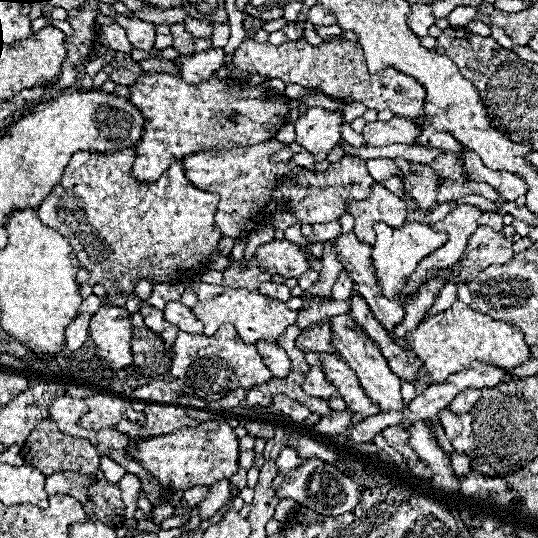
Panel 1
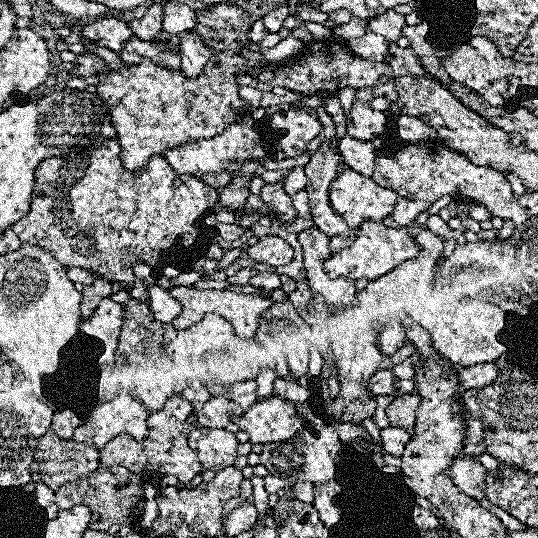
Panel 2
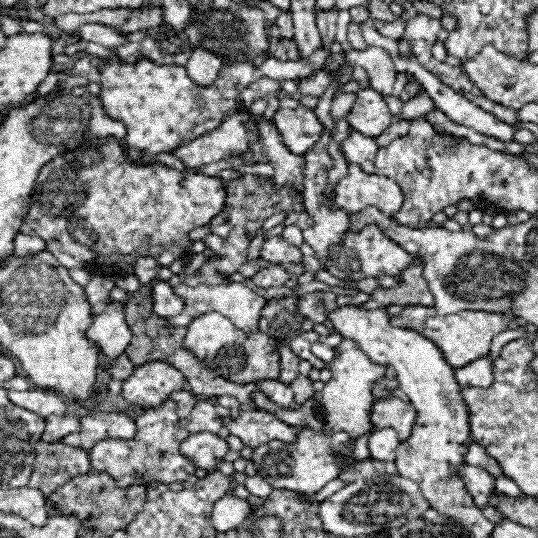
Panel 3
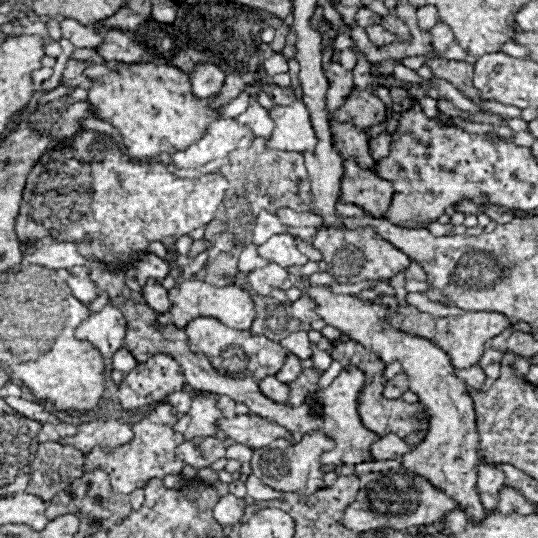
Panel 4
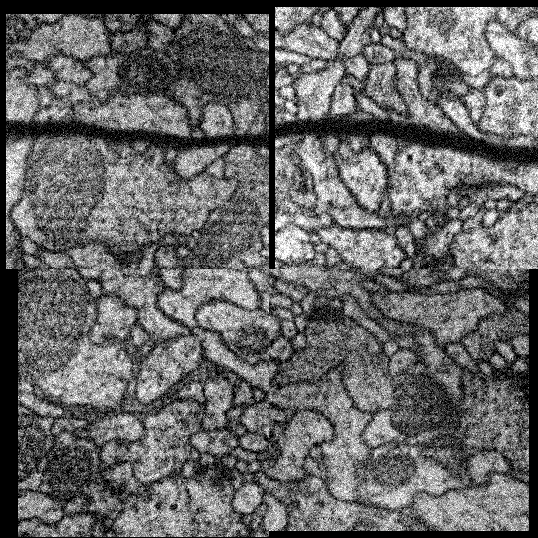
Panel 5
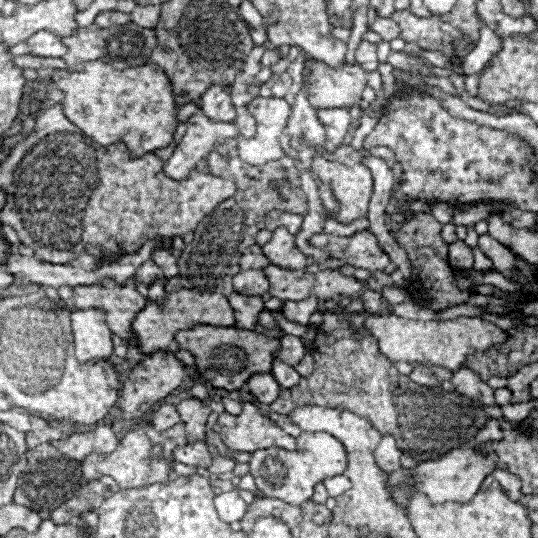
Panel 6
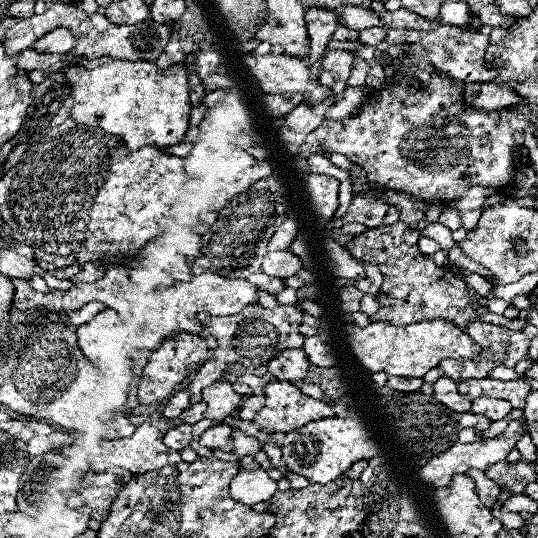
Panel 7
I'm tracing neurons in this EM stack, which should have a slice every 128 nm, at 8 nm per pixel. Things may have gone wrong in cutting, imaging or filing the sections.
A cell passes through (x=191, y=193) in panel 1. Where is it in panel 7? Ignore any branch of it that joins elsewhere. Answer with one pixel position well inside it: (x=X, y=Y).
(x=73, y=198)

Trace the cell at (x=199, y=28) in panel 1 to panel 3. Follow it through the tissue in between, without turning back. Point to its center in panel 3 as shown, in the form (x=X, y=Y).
(x=176, y=12)

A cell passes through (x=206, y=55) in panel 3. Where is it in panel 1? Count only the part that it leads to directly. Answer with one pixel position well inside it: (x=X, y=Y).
(x=183, y=41)

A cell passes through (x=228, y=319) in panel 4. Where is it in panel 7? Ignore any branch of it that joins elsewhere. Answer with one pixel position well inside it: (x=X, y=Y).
(x=173, y=313)

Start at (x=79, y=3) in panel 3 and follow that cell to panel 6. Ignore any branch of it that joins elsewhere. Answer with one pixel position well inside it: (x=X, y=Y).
(x=58, y=15)

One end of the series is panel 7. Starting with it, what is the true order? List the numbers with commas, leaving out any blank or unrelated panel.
7, 6, 5, 4, 3, 2, 1

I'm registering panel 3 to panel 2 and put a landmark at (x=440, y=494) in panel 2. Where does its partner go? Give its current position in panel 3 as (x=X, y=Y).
(x=430, y=497)

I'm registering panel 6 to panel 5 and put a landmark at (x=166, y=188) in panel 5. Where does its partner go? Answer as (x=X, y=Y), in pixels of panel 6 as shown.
(x=159, y=190)

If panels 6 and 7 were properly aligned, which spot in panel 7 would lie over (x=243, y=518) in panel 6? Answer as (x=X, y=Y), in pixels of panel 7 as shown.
(x=274, y=496)

